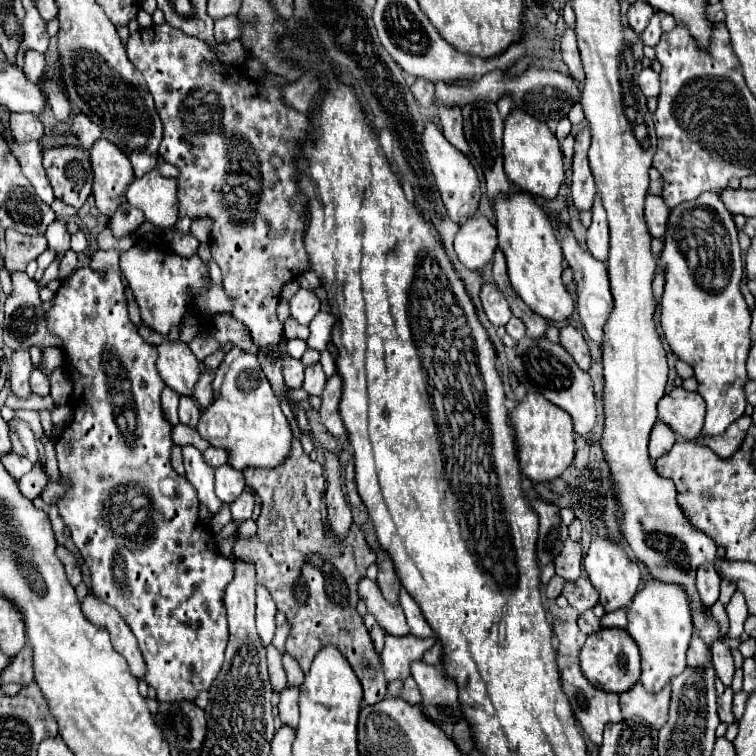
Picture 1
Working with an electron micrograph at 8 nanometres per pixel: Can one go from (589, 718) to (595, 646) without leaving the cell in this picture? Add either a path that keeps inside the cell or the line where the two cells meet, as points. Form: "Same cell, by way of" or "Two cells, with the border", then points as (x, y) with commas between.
Two cells, with the border (579, 662), (582, 672), (584, 673), (584, 676), (590, 681), (590, 684), (593, 684), (595, 687), (601, 688), (606, 692), (611, 692), (619, 695)

